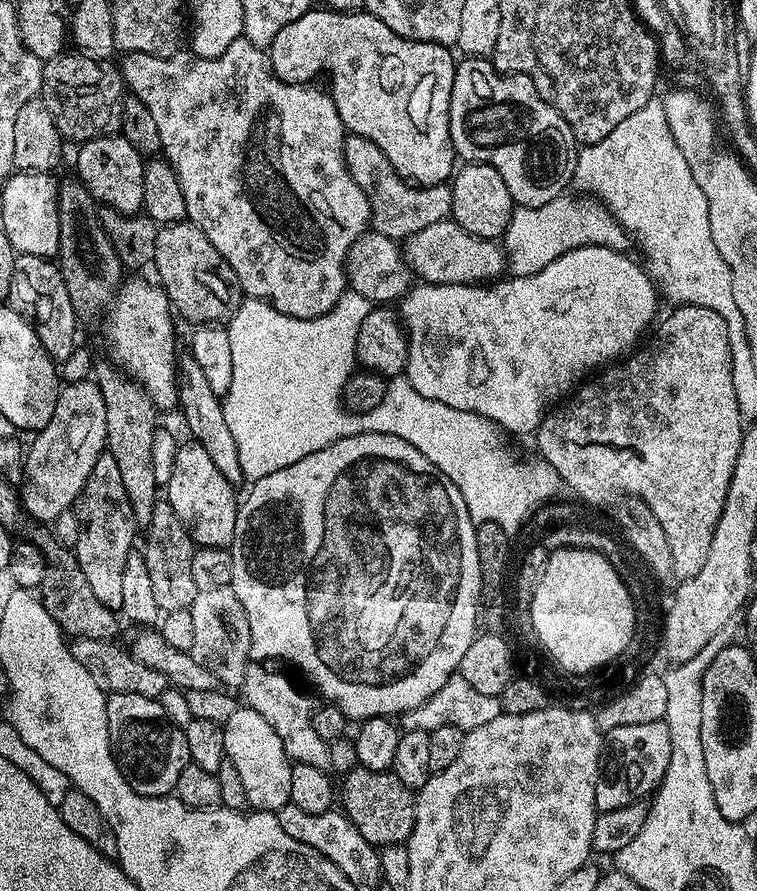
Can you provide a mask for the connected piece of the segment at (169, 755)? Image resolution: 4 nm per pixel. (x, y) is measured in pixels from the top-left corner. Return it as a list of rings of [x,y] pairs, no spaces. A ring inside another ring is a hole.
[[[111,693],[106,702],[106,726],[118,770],[143,796],[167,796],[175,789],[178,774],[190,763],[184,729],[166,718],[159,699],[142,694]]]

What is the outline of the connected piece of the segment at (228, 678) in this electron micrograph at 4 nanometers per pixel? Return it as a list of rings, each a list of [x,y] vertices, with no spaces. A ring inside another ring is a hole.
[[[230,586],[197,592],[189,608],[193,619],[193,645],[190,654],[225,687],[238,688],[251,661],[250,624],[237,595]]]

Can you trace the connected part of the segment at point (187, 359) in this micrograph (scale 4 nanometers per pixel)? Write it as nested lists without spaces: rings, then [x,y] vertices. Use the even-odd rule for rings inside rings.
[[[184,354],[178,360],[178,383],[180,386],[180,402],[178,412],[184,415],[184,424],[195,443],[206,450],[206,454],[214,461],[214,466],[222,473],[222,478],[233,486],[240,486],[245,483],[242,474],[242,462],[238,462],[238,446],[234,443],[234,437],[230,435],[230,426],[226,426],[226,414],[221,397],[210,390],[206,378],[202,375],[202,369],[198,362],[194,362],[191,354]]]

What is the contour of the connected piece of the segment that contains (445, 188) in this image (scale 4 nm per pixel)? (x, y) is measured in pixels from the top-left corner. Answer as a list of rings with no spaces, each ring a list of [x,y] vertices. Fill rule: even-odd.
[[[345,135],[344,161],[346,170],[350,170],[350,178],[358,182],[362,194],[370,204],[371,231],[386,234],[391,240],[403,242],[410,234],[418,234],[418,230],[449,219],[452,214],[452,190],[447,183],[435,184],[432,188],[418,188],[403,180],[390,166],[386,154],[361,136]]]

